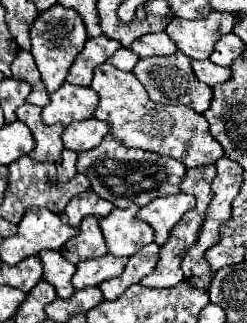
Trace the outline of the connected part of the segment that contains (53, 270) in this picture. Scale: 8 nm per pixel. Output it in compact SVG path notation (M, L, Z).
M41 251L39 259L43 263L43 279L55 287L61 299L69 299L75 291L71 285L75 265L69 263L59 251Z

